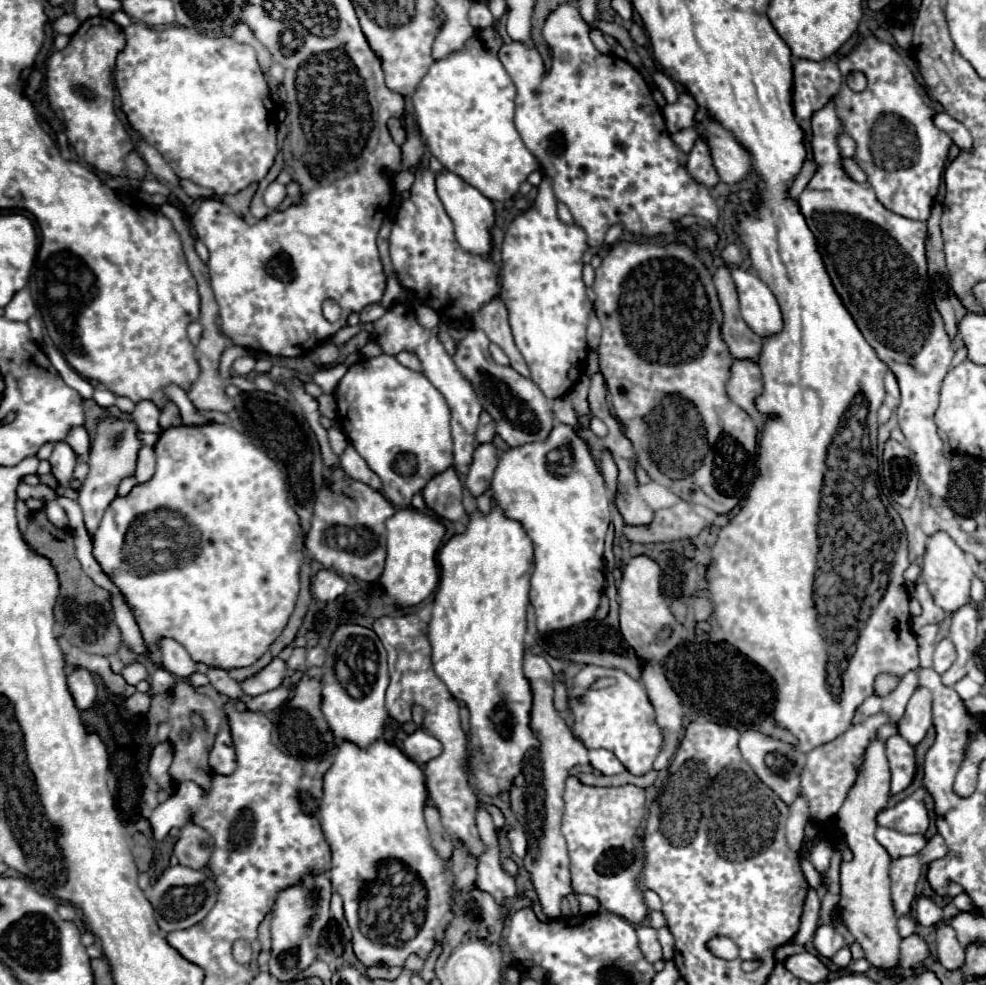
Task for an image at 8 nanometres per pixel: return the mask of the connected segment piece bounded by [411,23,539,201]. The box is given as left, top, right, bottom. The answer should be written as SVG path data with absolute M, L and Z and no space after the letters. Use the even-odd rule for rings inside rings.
M497 23L479 29L461 51L435 61L411 97L417 125L431 155L491 201L515 197L519 185L539 169L513 123L515 85L499 61L503 43Z

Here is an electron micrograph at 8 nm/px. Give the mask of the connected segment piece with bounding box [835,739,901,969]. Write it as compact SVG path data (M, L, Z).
M877 739L867 749L867 763L859 771L859 783L851 789L847 803L835 815L837 827L847 835L847 843L853 851L851 863L841 863L841 899L839 917L851 931L855 941L861 945L865 959L879 969L895 969L899 961L901 937L897 933L897 917L891 903L891 879L887 849L875 839L877 815L887 807L891 797L891 773L885 757L885 745Z

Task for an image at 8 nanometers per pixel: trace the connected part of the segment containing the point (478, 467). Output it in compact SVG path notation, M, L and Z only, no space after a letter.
M483 443L483 447L477 447L473 455L473 465L465 481L465 487L473 497L479 497L485 491L489 491L495 467L497 467L497 451L493 443Z

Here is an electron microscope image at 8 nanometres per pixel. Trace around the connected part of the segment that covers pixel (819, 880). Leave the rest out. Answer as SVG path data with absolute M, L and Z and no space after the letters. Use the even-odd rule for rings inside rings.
M801 863L801 871L803 871L809 887L813 887L813 889L823 887L825 879L823 879L823 875L819 871L815 871L815 867L811 867L811 863Z

